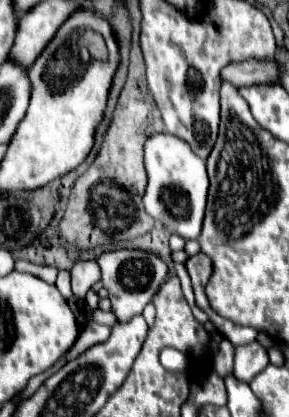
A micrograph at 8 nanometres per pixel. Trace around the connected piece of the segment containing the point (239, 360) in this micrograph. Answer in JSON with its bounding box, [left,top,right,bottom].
[234,342,268,382]

